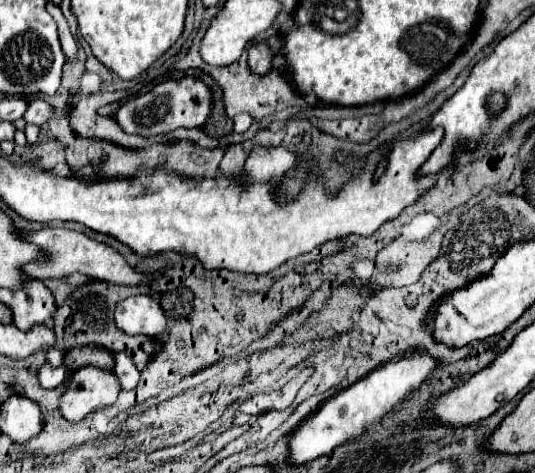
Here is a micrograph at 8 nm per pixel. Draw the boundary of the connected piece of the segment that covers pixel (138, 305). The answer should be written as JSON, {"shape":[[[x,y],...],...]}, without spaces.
{"shape":[[[136,295],[120,301],[114,311],[114,323],[128,335],[154,337],[168,329],[160,303],[150,295]]]}

